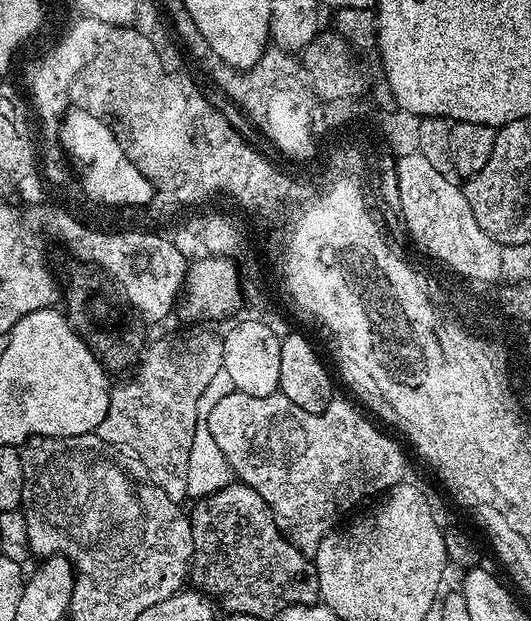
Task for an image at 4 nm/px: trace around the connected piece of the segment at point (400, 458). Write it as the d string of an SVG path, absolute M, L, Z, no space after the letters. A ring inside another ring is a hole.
M233 390L208 411L206 420L210 438L214 438L214 446L222 450L233 477L262 494L262 502L266 502L285 538L305 554L316 553L322 538L337 527L340 512L348 512L367 496L375 492L387 493L388 489L406 480L404 471L408 468L408 460L399 442L379 432L354 405L340 398L328 403L326 410L310 414L302 410L302 406L294 406L294 402L279 390L266 398L254 398L254 394Z

